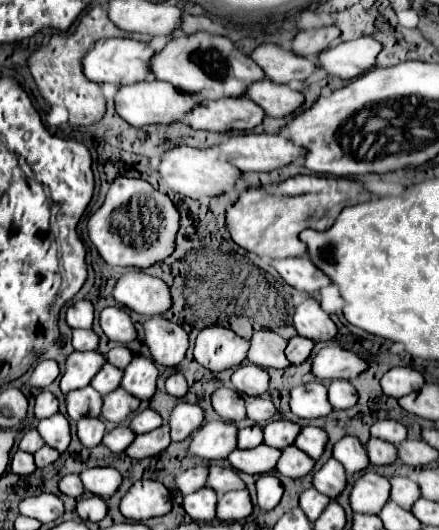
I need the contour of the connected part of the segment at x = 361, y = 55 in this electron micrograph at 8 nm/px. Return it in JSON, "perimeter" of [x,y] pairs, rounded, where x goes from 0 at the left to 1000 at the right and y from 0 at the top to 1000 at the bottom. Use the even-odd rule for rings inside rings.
{"perimeter":[[[813,72],[800,79],[754,83],[736,98],[727,98],[713,113],[727,128],[740,132],[745,143],[772,143],[781,151],[800,151],[822,143],[845,125],[854,125],[854,106],[863,102],[868,83],[850,72]]]}

